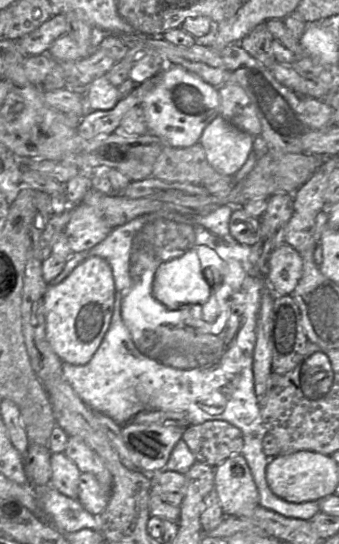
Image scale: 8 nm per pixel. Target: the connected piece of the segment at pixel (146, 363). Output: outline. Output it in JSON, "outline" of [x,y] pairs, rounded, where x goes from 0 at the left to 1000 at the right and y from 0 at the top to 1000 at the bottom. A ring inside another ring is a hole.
{"outline":[[[676,375],[652,377],[608,397],[543,395],[513,386],[469,386],[407,397],[357,415],[333,419],[307,441],[263,460],[224,465],[215,463],[204,474],[195,476],[180,502],[150,517],[150,522],[171,522],[186,517],[215,494],[251,476],[271,471],[292,471],[307,474],[330,494],[339,524],[339,553],[324,599],[265,664],[248,671],[218,671],[186,665],[183,695],[215,713],[218,721],[257,748],[280,757],[313,761],[357,783],[383,774],[422,752],[543,757],[555,765],[560,781],[593,779],[619,772],[673,774],[714,794],[720,818],[711,835],[726,844],[755,888],[764,908],[764,928],[847,952],[912,958],[929,945],[944,941],[935,925],[917,921],[891,925],[847,923],[802,904],[785,879],[785,864],[799,842],[788,840],[779,833],[776,807],[791,792],[770,767],[764,735],[749,715],[746,689],[746,651],[755,631],[758,583],[770,559],[770,542],[785,528],[785,511],[761,502],[755,491],[737,480],[740,452],[708,449],[678,430],[676,404],[690,386],[693,381]],[[611,494],[619,494],[625,500],[646,494],[652,520],[628,522],[622,511],[608,509]]]}

